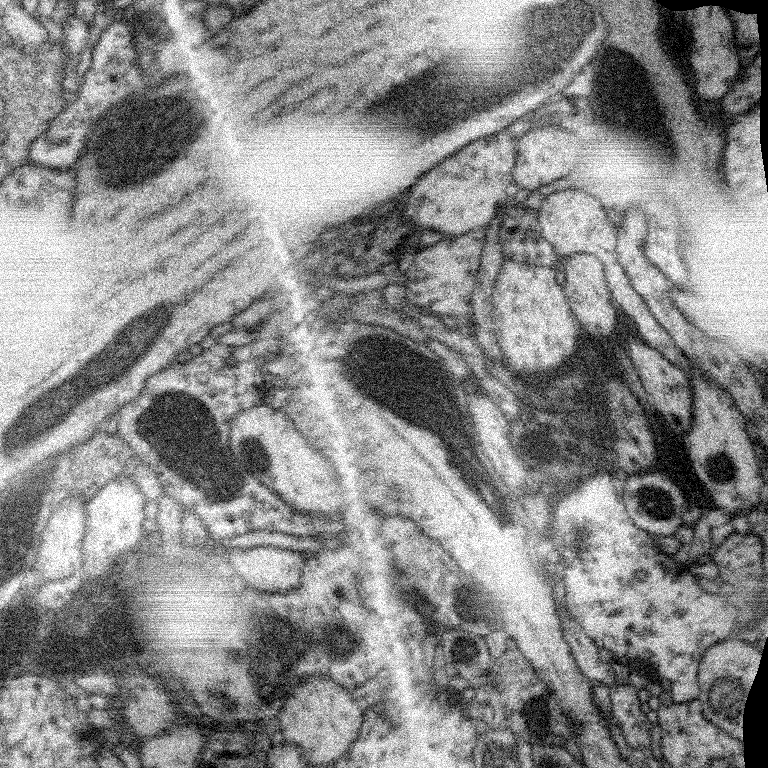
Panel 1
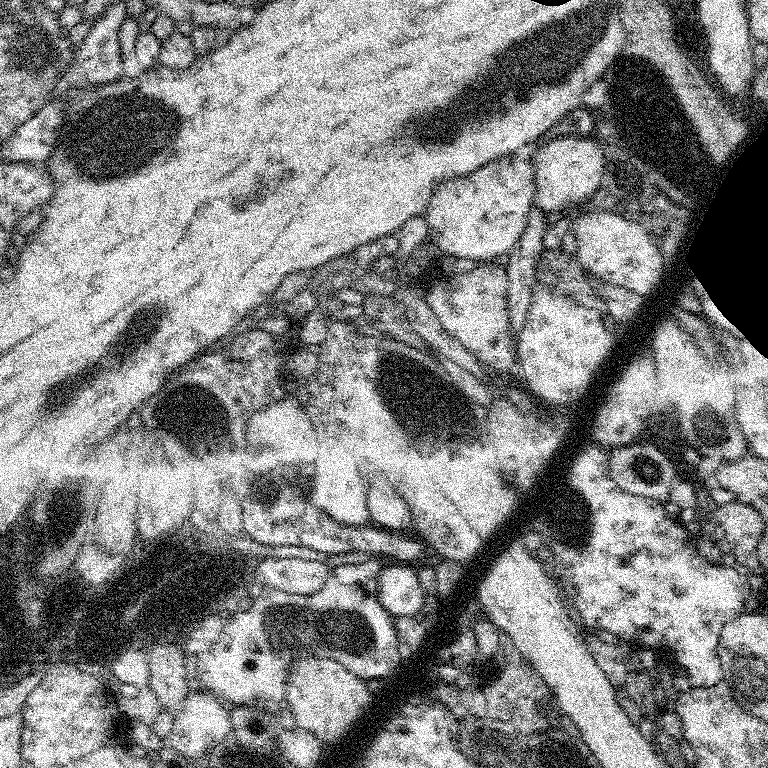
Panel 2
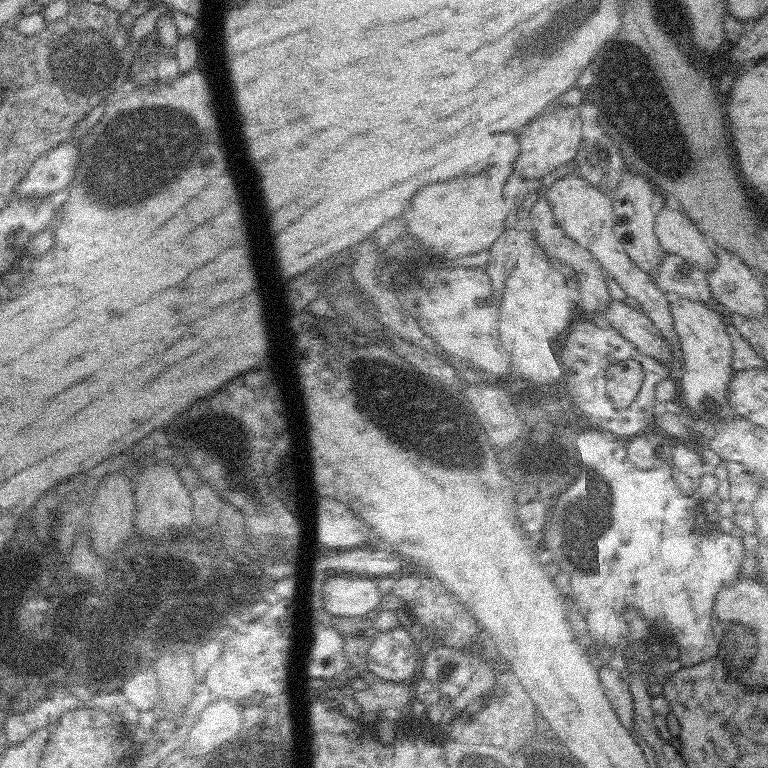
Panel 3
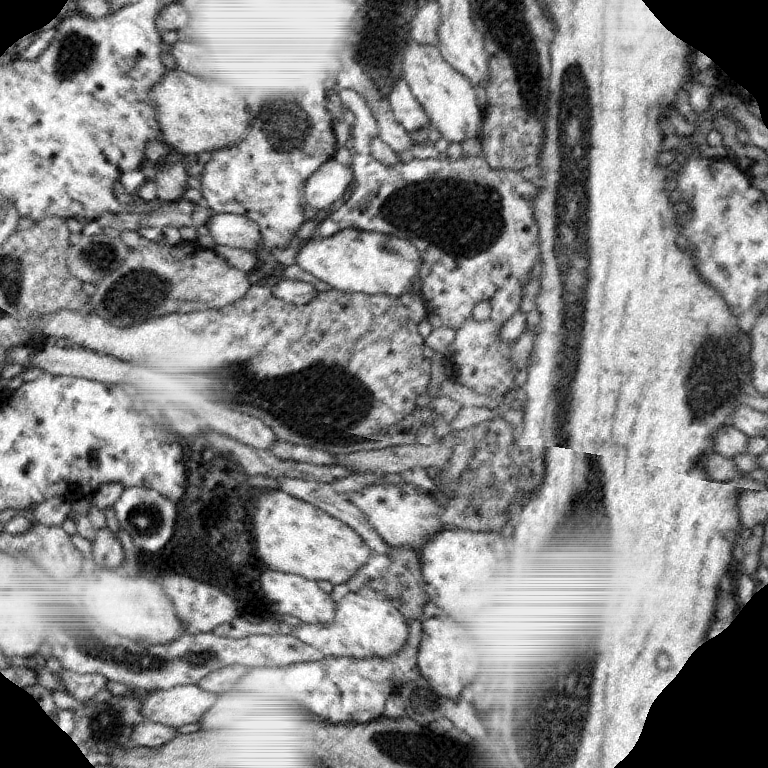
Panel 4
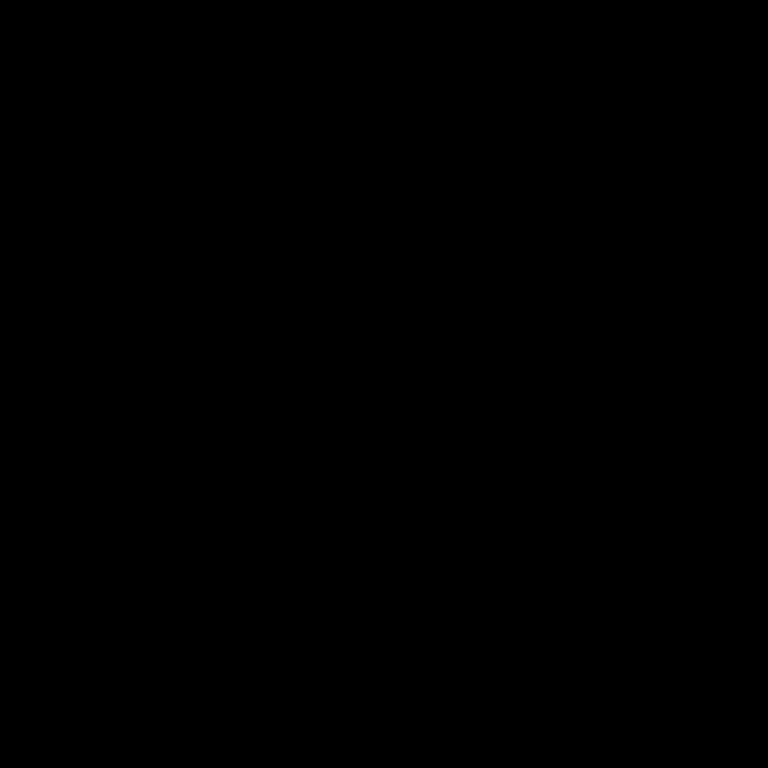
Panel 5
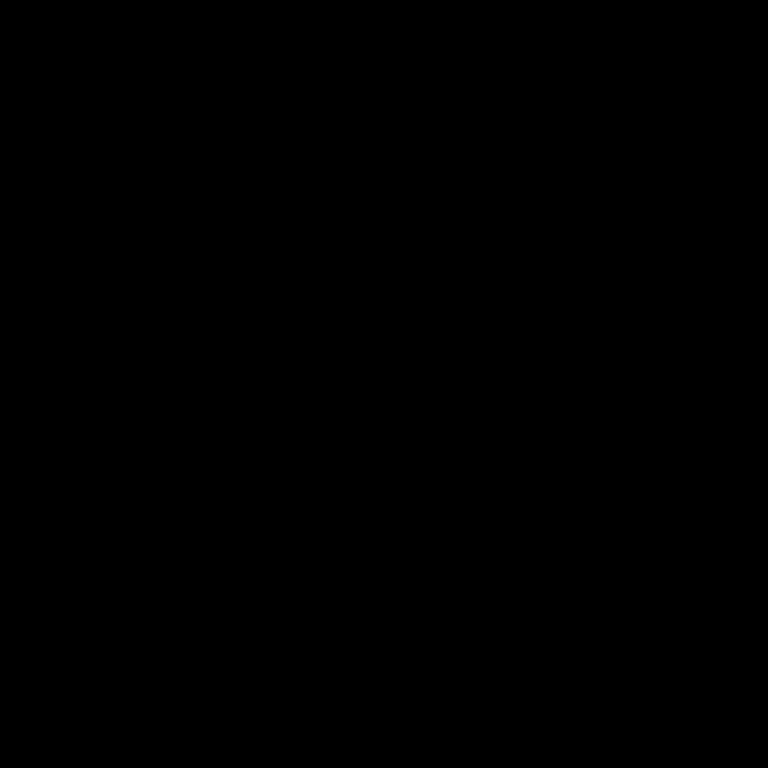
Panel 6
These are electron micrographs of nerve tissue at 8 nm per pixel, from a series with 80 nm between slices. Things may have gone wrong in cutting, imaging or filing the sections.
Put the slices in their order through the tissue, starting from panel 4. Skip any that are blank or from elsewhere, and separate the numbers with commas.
4, 1, 2, 3

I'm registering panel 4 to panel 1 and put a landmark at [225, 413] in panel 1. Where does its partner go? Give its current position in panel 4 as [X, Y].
[443, 264]

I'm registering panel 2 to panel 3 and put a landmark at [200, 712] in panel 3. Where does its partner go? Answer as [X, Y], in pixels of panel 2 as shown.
[189, 698]

